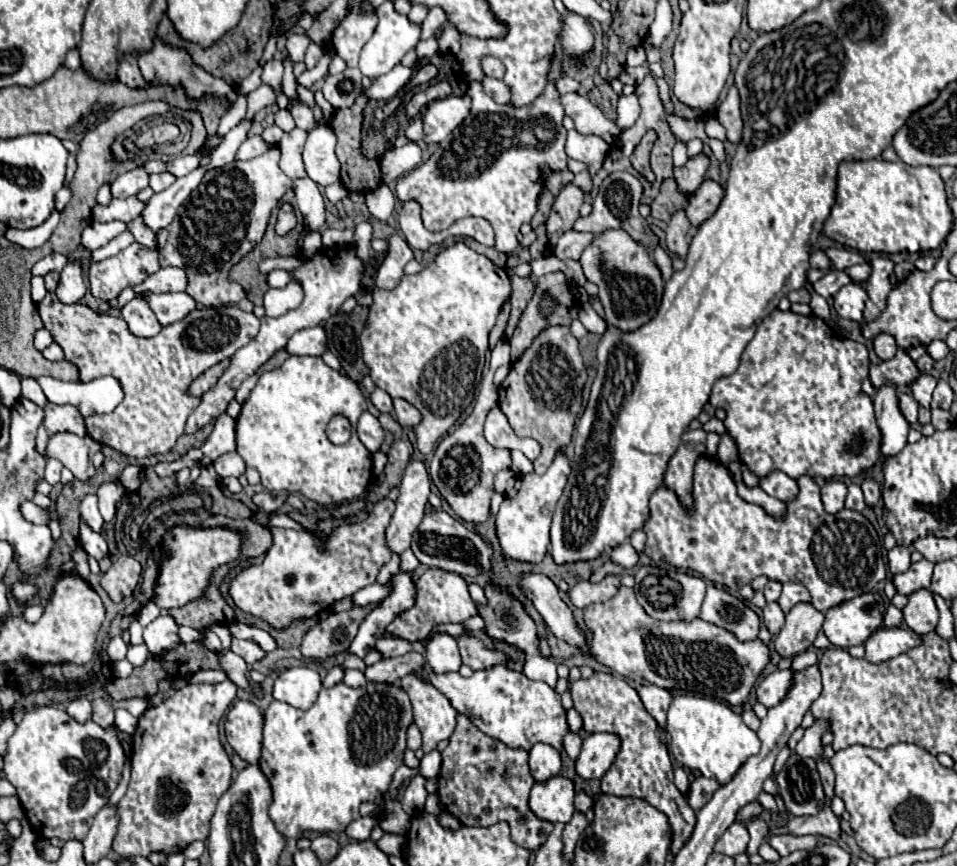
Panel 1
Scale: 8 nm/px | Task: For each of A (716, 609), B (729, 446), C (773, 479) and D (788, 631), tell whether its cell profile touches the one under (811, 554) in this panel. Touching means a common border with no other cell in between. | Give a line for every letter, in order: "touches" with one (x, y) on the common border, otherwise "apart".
A: touches (723, 587)
B: touches (721, 462)
C: touches (796, 494)
D: touches (816, 608)

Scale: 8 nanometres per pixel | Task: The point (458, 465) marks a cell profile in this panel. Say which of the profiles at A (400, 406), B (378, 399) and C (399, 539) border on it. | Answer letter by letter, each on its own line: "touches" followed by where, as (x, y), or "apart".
A: apart
B: apart
C: touches (428, 473)

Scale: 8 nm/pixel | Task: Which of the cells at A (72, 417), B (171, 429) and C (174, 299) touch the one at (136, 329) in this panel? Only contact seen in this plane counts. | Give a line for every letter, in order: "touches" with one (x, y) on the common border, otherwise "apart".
A: apart
B: touches (134, 334)
C: touches (150, 309)

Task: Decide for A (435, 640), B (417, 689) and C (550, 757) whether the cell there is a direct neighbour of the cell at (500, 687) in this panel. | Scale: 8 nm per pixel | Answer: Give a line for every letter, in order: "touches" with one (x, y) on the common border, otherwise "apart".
A: touches (438, 672)
B: touches (437, 690)
C: touches (547, 744)

